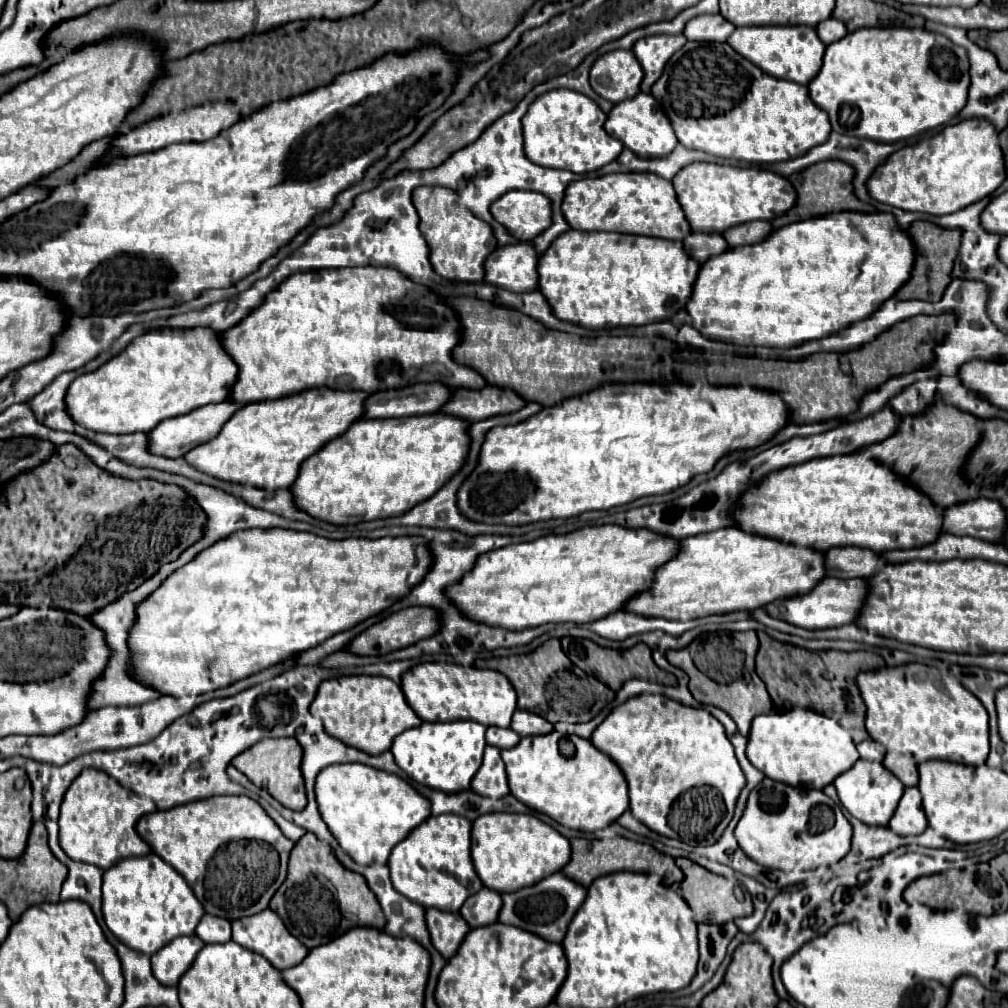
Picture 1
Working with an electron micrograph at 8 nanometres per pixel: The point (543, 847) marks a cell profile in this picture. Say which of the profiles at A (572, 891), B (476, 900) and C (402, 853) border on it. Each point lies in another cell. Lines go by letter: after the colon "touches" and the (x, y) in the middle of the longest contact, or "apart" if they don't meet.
A: touches (532, 884)
B: touches (492, 889)
C: touches (471, 857)

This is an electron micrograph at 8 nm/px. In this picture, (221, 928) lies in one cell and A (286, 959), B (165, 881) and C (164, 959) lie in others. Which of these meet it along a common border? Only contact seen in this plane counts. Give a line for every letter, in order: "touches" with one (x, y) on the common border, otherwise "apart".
A: touches (231, 931)
B: touches (198, 923)
C: touches (199, 938)

